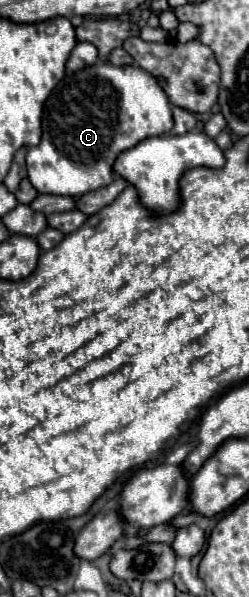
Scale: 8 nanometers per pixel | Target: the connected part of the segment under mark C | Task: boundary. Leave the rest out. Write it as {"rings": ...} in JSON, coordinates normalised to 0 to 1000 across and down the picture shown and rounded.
{"rings":[[[386,104],[297,124],[265,124],[257,134],[209,151],[185,168],[169,194],[169,235],[153,245],[112,248],[104,281],[129,312],[161,325],[289,328],[394,318],[458,302],[458,268],[482,255],[546,245],[578,231],[675,224],[699,211],[691,174],[643,144],[643,137],[554,111],[458,111],[442,104]]]}

